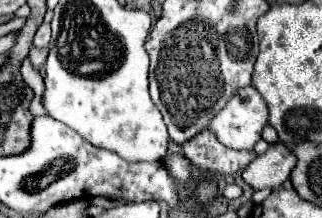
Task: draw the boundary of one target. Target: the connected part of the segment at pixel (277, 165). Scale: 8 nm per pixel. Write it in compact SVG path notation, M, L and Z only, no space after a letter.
M271 144L265 154L257 156L245 170L243 170L243 180L253 188L277 188L281 186L291 170L295 168L297 158L295 154L285 146L285 144Z

